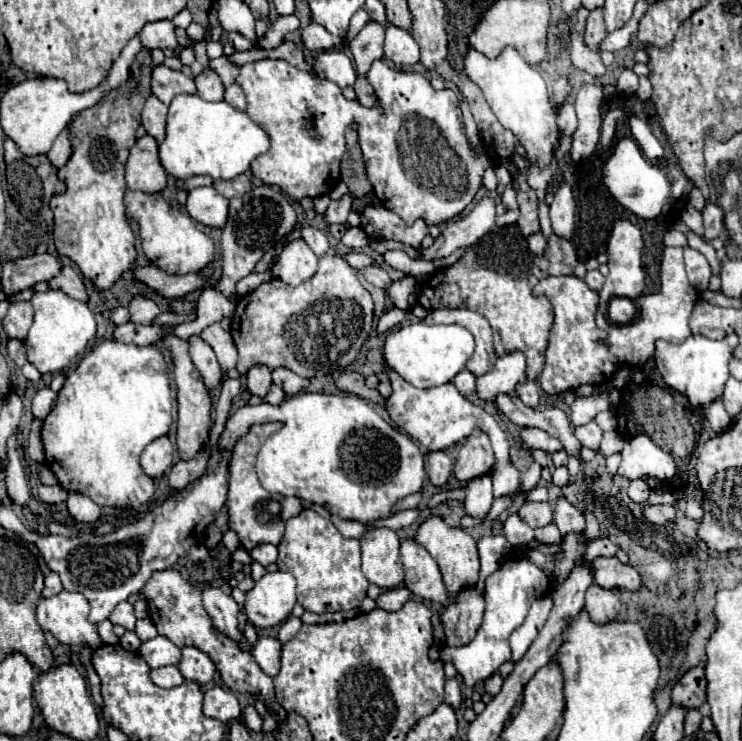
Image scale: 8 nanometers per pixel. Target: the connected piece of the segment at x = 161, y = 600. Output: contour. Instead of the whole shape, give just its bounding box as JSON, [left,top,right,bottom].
[141,569,285,719]

